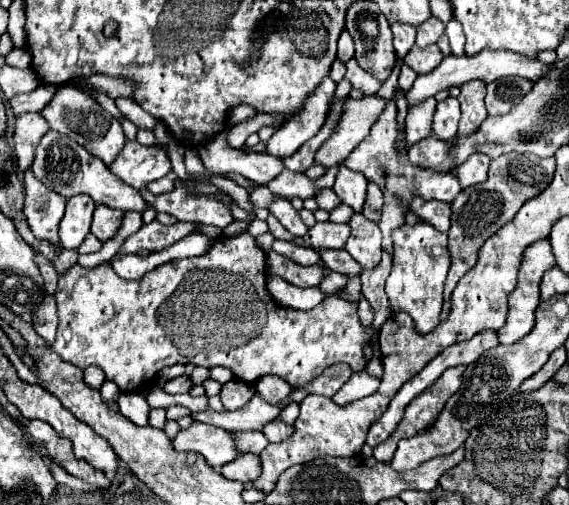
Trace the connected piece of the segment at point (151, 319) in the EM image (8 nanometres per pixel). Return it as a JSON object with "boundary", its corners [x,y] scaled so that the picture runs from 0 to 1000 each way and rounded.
{"boundary":[[[425,461],[415,469],[390,469],[380,473],[373,481],[373,489],[366,493],[362,505],[351,509],[334,509],[334,513],[313,513],[313,517],[299,517],[288,521],[274,533],[267,533],[264,541],[257,541],[250,552],[243,556],[225,556],[225,552],[211,552],[200,537],[193,521],[176,521],[172,529],[151,533],[144,525],[127,525],[123,537],[112,537],[102,552],[102,576],[98,576],[98,596],[102,596],[102,628],[105,628],[105,644],[102,644],[102,663],[95,683],[88,683],[88,691],[95,699],[102,699],[116,719],[134,723],[137,731],[151,731],[158,723],[172,723],[183,739],[190,754],[200,754],[207,762],[207,770],[214,778],[232,778],[250,770],[250,762],[264,758],[267,750],[274,750],[274,739],[295,723],[306,719],[320,719],[320,723],[351,723],[351,727],[401,727],[411,735],[415,747],[422,747],[432,758],[446,758],[450,750],[464,747],[464,743],[489,743],[496,750],[503,750],[517,770],[538,766],[541,758],[548,758],[548,750],[555,750],[559,743],[566,743],[566,735],[580,723],[591,719],[612,719],[619,727],[619,735],[640,735],[643,727],[643,711],[640,711],[640,679],[654,679],[661,655],[654,655],[654,648],[640,648],[633,640],[629,628],[629,600],[612,600],[601,588],[591,584],[573,584],[569,596],[562,604],[555,604],[552,612],[541,616],[524,616],[524,612],[510,612],[510,608],[496,608],[489,604],[478,584],[467,572],[467,521],[464,521],[464,497],[453,489],[450,473],[439,461]]]}

